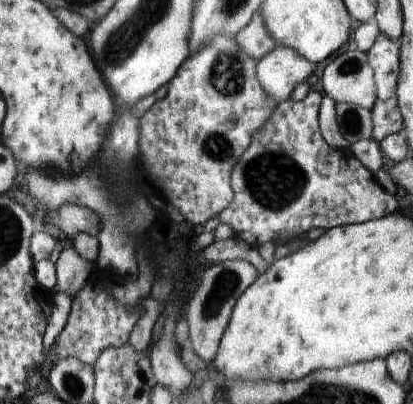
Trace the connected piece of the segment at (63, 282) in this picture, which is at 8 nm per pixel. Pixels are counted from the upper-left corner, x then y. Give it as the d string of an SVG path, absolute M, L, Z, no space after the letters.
M74 247L69 249L63 249L60 252L59 259L56 264L56 282L54 285L53 293L66 294L70 298L74 298L79 290L89 281L89 274L93 271L93 265L91 262L85 261Z

